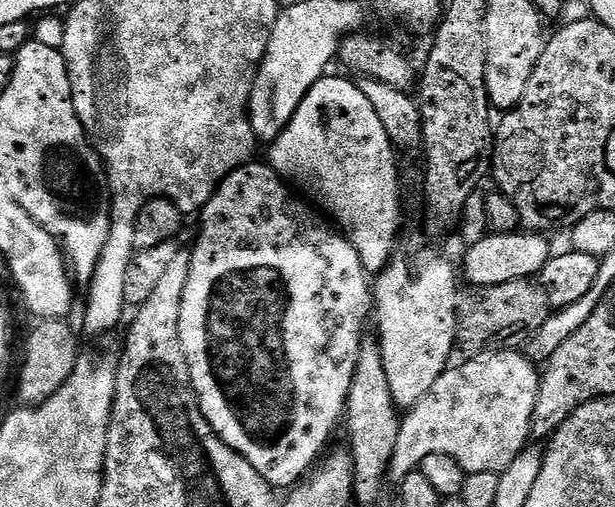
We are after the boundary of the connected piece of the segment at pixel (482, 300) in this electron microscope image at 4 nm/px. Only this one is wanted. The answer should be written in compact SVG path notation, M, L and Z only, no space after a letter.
M534 279L508 281L504 285L483 287L470 294L474 295L468 296L467 299L465 296L458 304L458 338L456 347L459 352L463 351L463 356L466 357L484 355L487 351L497 347L506 349L511 344L525 345L534 338L535 333L540 329L540 325L544 325L544 321L548 321L548 317L552 314L545 287L542 286L541 282Z

